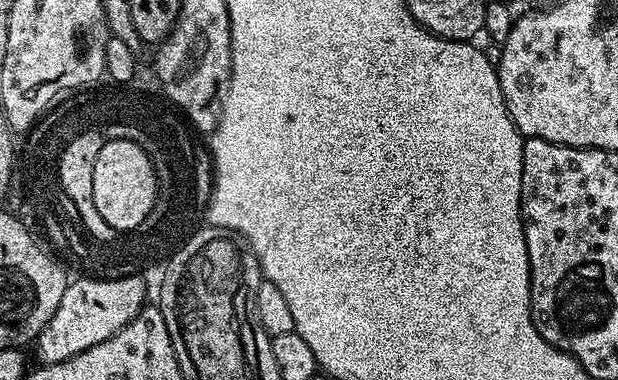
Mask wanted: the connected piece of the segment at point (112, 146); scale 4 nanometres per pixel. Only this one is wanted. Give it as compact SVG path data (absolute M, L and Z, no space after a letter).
M130 140L107 141L95 155L95 178L93 181L95 209L107 225L130 227L137 223L153 199L153 176L149 170L147 153Z

